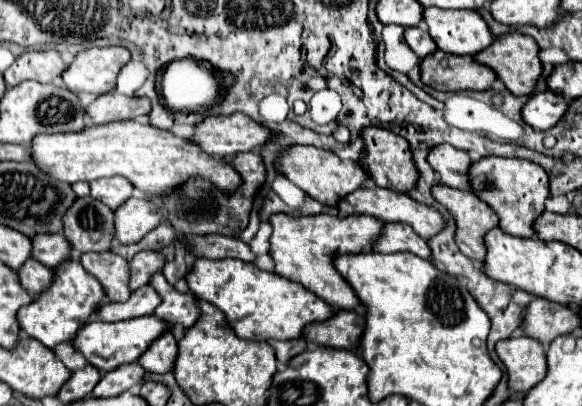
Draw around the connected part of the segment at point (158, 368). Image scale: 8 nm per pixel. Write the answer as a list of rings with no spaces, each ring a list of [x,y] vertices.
[[[171,332],[163,334],[161,338],[157,338],[147,352],[139,358],[139,362],[143,364],[143,368],[151,374],[165,374],[171,372],[177,360],[177,340],[173,338]]]

